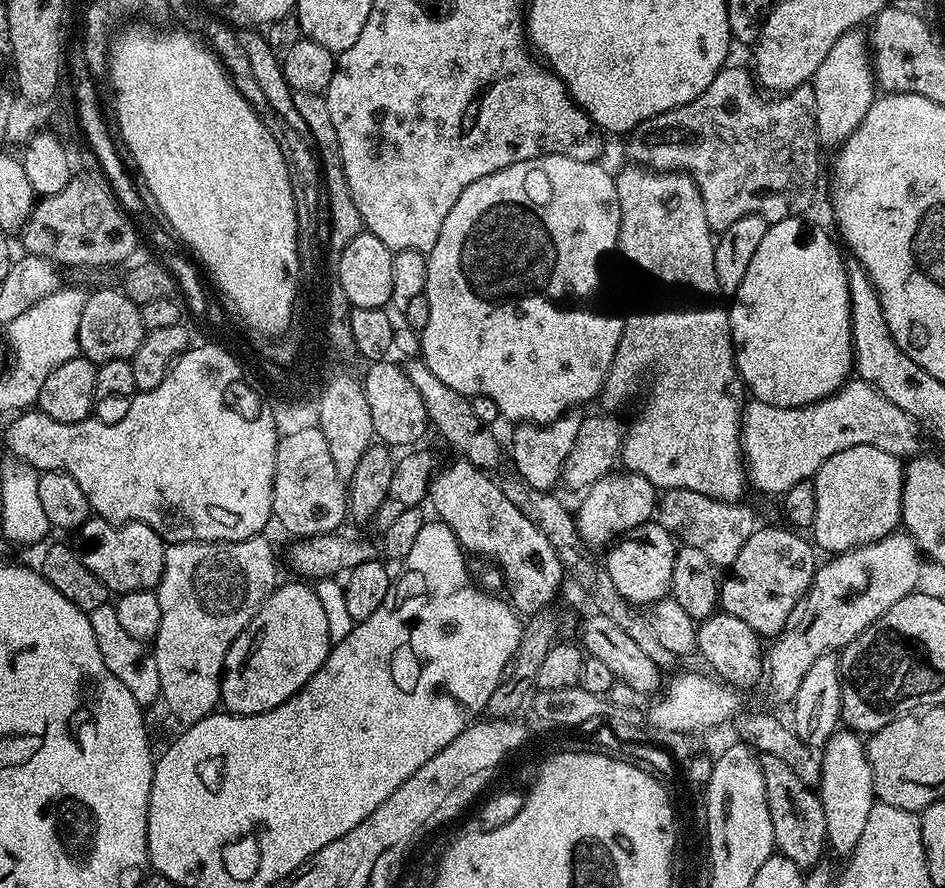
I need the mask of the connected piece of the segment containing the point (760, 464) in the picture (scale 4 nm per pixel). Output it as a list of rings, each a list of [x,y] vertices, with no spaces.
[[[859,378],[849,379],[835,394],[817,404],[807,404],[801,408],[779,408],[749,399],[745,403],[740,426],[746,476],[751,487],[753,484],[760,492],[776,494],[783,494],[790,490],[790,486],[798,486],[798,482],[803,480],[812,480],[826,458],[834,458],[834,454],[842,454],[842,450],[850,450],[850,446],[878,446],[878,450],[886,454],[911,458],[921,451],[920,436],[920,425],[910,418],[910,414],[906,414],[906,410],[898,410],[894,402],[882,398],[874,386]]]

